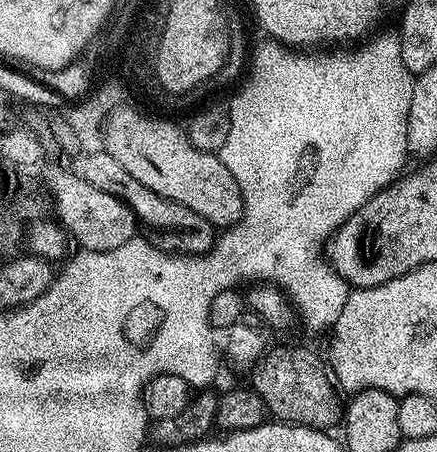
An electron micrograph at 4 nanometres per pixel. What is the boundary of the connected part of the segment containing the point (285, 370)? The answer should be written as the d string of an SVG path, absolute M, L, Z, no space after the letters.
M274 347L264 354L253 371L253 389L263 398L270 414L276 420L295 423L299 427L331 429L338 419L340 422L341 399L339 403L335 396L336 384L324 364L322 367L307 351L298 351L295 347Z

